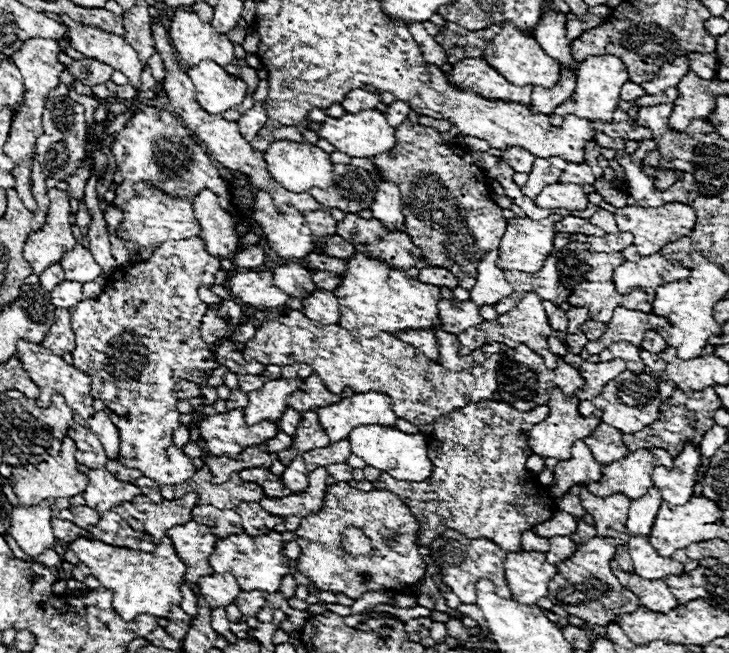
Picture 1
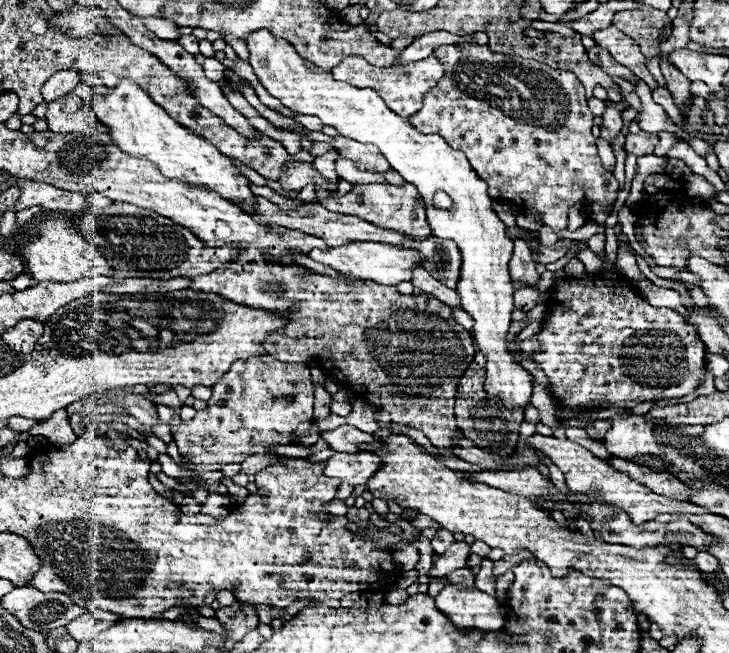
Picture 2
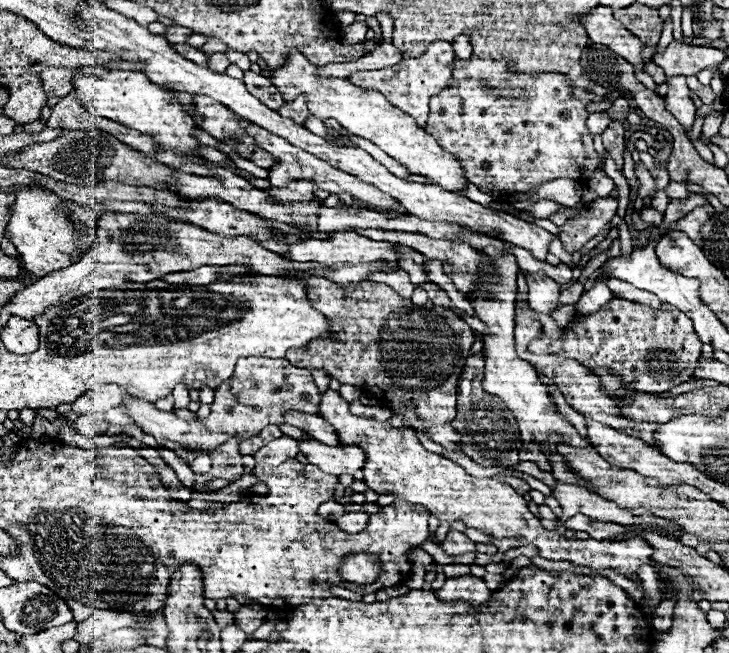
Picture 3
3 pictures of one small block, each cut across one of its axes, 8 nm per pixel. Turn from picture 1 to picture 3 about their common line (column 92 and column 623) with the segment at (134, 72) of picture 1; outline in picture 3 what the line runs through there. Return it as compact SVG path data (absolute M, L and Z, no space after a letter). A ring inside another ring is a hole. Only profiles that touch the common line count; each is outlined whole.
M606 6L592 8L582 24L586 26L588 38L594 44L604 44L618 56L626 58L634 68L642 70L642 42L632 36L618 20L614 20L612 10Z

